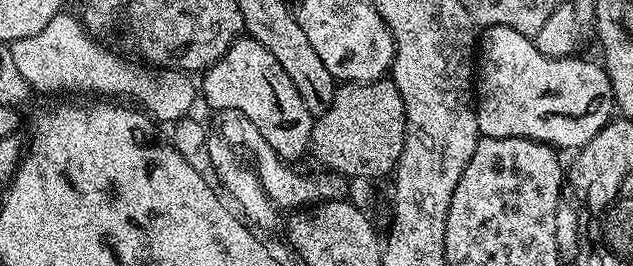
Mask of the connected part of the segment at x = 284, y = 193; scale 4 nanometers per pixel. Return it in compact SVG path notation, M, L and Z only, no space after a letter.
M228 109L219 112L220 119L219 136L226 143L245 149L252 153L256 162L255 171L260 177L261 185L268 197L279 210L292 211L316 202L326 202L330 199L343 198L348 191L347 180L335 172L322 171L317 179L310 175L302 175L292 169L291 164L280 158L272 145L265 140L260 129L240 109Z

